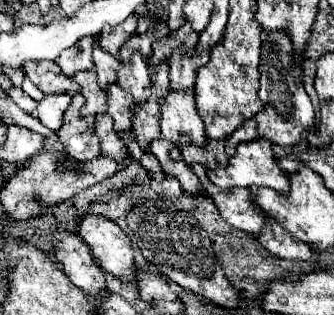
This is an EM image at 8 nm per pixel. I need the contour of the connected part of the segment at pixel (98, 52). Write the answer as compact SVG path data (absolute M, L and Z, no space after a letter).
M99 37L93 39L95 41L95 49L93 49L93 63L97 69L97 81L103 89L107 89L111 85L111 81L117 81L117 57L113 57L111 53L103 51L99 47Z

